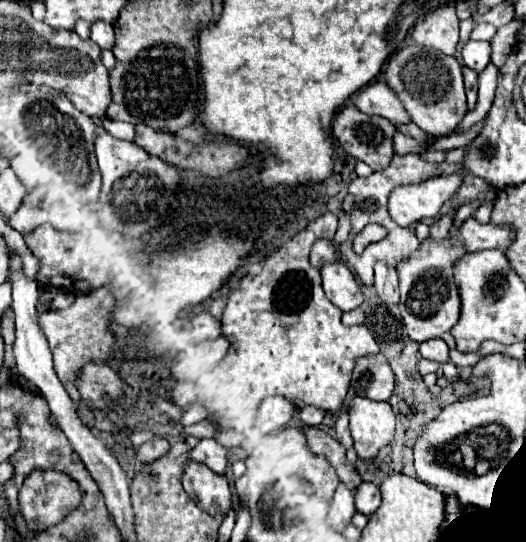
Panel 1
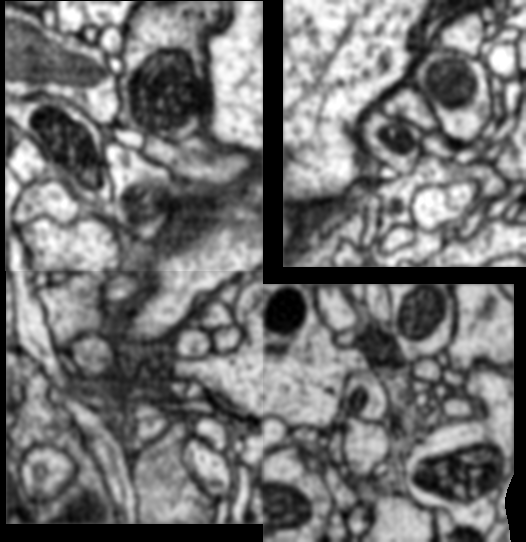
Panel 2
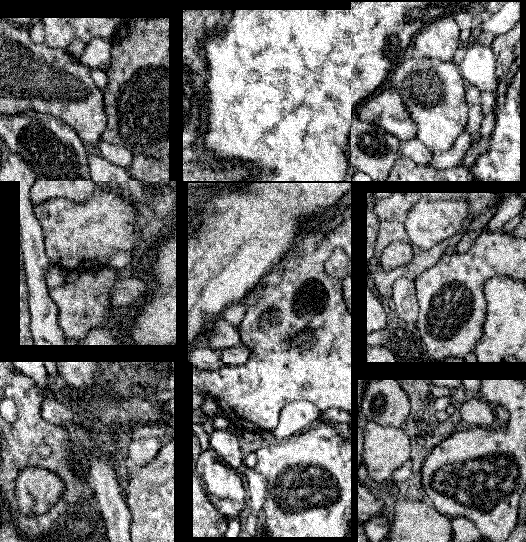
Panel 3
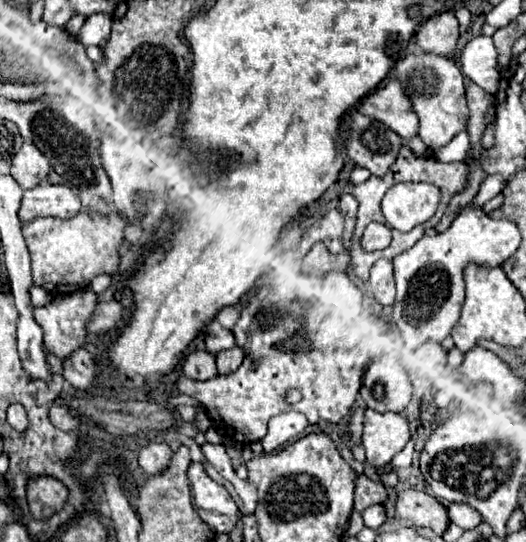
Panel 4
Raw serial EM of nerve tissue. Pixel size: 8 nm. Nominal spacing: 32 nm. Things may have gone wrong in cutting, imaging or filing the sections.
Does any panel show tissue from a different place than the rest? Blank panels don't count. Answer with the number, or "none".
none

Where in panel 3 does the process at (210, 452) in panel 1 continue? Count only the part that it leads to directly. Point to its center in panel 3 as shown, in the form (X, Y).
(222, 442)

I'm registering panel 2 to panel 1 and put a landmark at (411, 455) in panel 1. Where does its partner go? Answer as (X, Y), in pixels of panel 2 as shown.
(404, 475)

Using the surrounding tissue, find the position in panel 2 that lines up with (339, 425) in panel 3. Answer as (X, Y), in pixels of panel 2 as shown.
(309, 443)

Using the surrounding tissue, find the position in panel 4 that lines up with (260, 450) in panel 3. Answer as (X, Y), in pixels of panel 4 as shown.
(249, 461)

